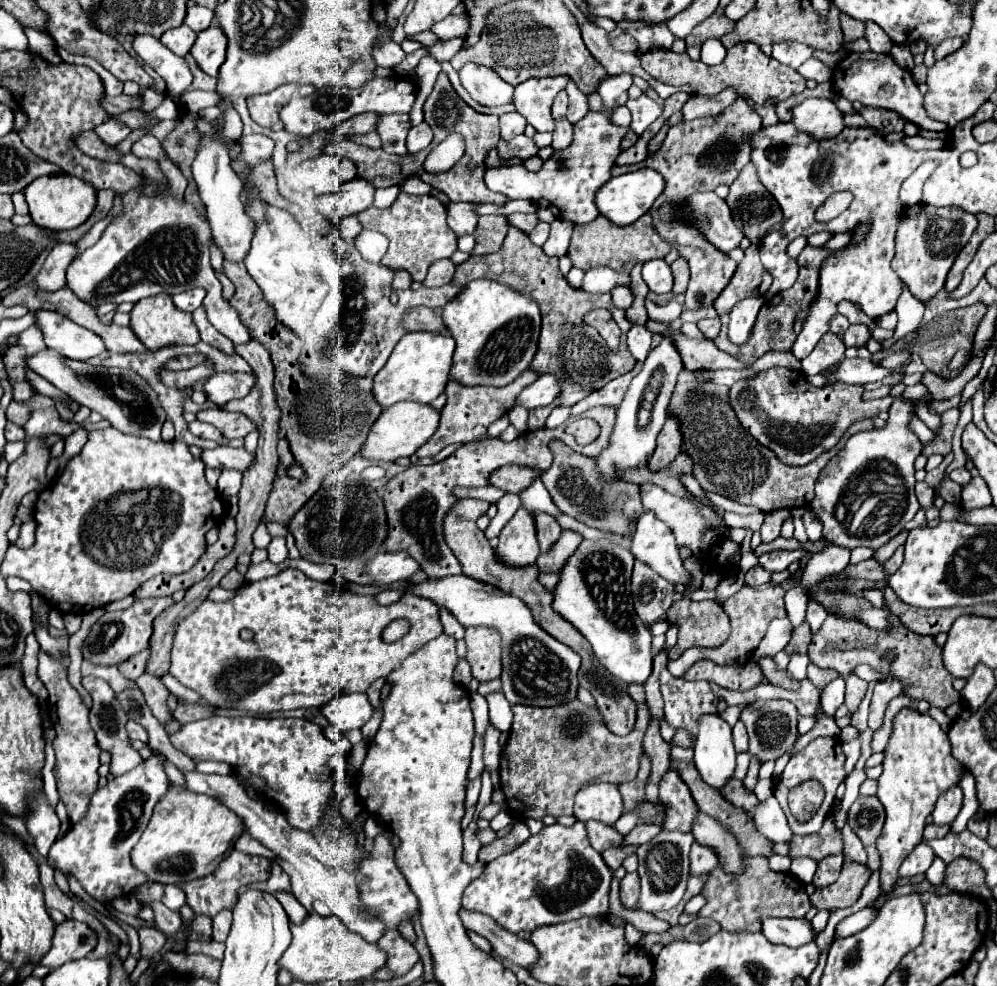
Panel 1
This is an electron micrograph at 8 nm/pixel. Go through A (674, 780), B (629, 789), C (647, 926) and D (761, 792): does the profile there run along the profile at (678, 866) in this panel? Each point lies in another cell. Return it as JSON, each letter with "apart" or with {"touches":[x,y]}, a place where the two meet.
{"A":{"touches":[675,830]},"B":"apart","C":{"touches":[645,911]},"D":"apart"}

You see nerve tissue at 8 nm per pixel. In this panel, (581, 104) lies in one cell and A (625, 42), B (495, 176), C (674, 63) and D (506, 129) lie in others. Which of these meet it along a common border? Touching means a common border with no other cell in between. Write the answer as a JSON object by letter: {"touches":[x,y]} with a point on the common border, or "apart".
{"A":"apart","B":{"touches":[582,118]},"C":"apart","D":"apart"}

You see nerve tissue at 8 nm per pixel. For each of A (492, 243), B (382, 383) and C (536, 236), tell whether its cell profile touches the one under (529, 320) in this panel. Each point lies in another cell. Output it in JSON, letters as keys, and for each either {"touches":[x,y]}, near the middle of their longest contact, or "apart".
{"A":"apart","B":{"touches":[453,352]},"C":"apart"}

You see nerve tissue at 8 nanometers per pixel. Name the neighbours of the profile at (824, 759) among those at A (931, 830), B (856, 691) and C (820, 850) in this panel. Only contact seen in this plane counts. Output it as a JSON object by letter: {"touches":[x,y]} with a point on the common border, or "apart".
{"A":"apart","B":"apart","C":{"touches":[813,832]}}

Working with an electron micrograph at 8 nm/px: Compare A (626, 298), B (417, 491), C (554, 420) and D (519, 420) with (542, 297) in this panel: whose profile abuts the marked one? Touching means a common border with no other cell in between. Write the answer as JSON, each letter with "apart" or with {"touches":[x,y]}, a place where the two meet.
{"A":{"touches":[615,305]},"B":{"touches":[536,428]},"C":{"touches":[552,410]},"D":{"touches":[527,420]}}

